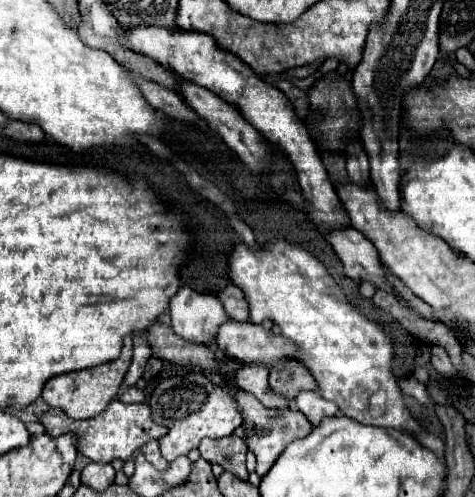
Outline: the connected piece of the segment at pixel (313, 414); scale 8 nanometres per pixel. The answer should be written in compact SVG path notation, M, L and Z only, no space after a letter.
M301 391L295 397L295 407L311 421L313 427L319 427L325 417L339 415L339 407L327 399L323 399L317 391Z

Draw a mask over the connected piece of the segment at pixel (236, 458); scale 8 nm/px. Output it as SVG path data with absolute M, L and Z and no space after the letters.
M229 435L221 439L203 439L199 445L201 457L209 463L219 463L225 471L231 471L239 479L247 479L247 469L245 469L245 455L247 455L247 445L241 437Z

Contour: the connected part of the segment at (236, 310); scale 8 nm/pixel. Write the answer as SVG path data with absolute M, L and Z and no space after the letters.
M227 285L225 289L221 289L221 291L217 293L217 297L219 297L219 301L223 303L223 307L225 307L225 311L227 311L229 317L241 319L241 321L243 321L243 319L249 319L247 301L245 301L245 297L243 297L243 293L241 293L239 287Z

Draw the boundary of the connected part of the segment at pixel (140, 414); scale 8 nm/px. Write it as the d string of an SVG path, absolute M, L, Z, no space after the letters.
M113 399L103 413L93 419L71 419L67 413L57 409L47 409L41 417L45 431L51 437L59 437L65 433L73 433L79 439L79 451L97 463L111 463L113 459L129 459L135 451L139 451L149 439L161 439L167 433L167 427L161 427L153 421L151 409L147 403L121 403Z

